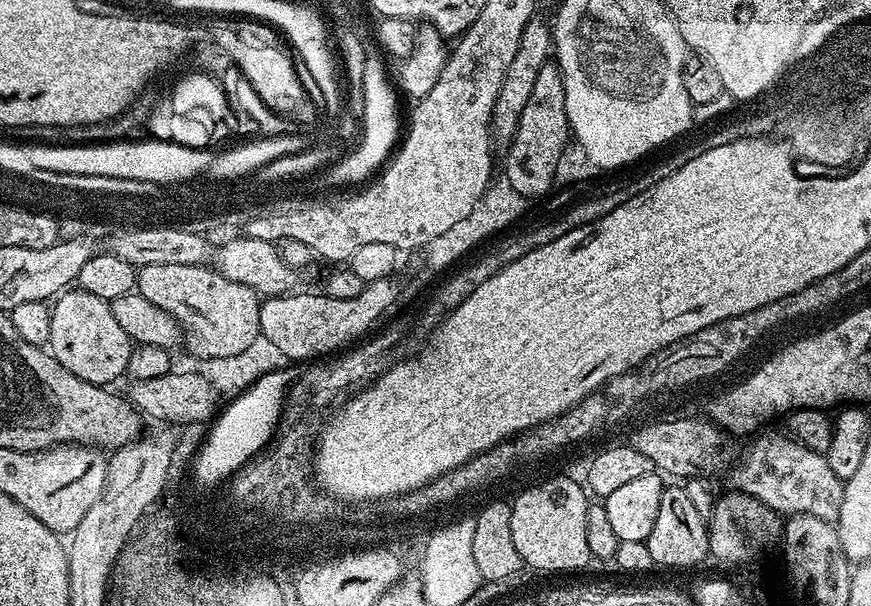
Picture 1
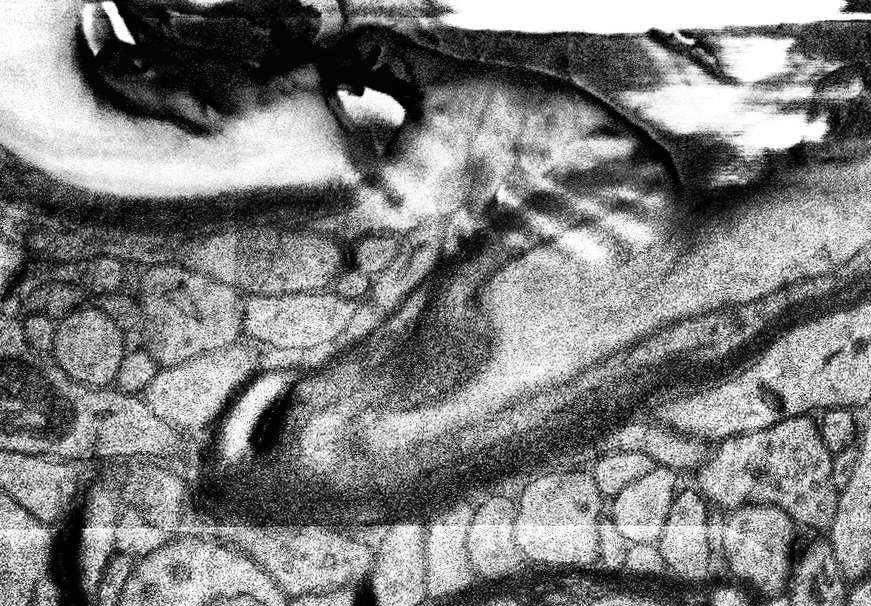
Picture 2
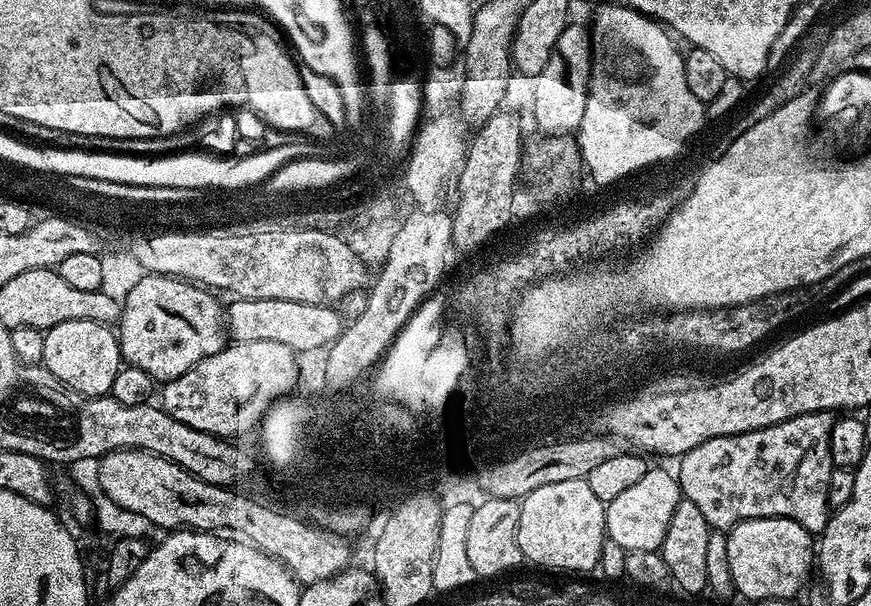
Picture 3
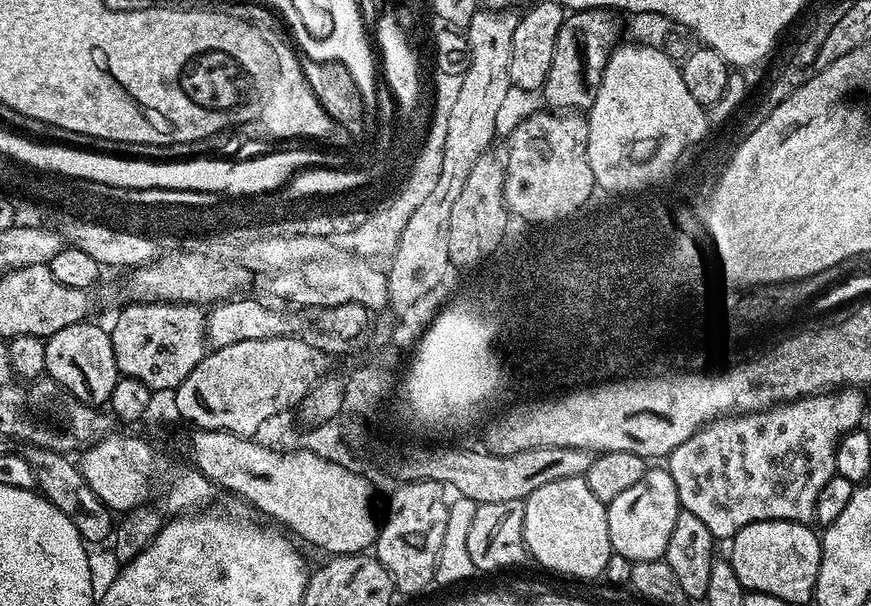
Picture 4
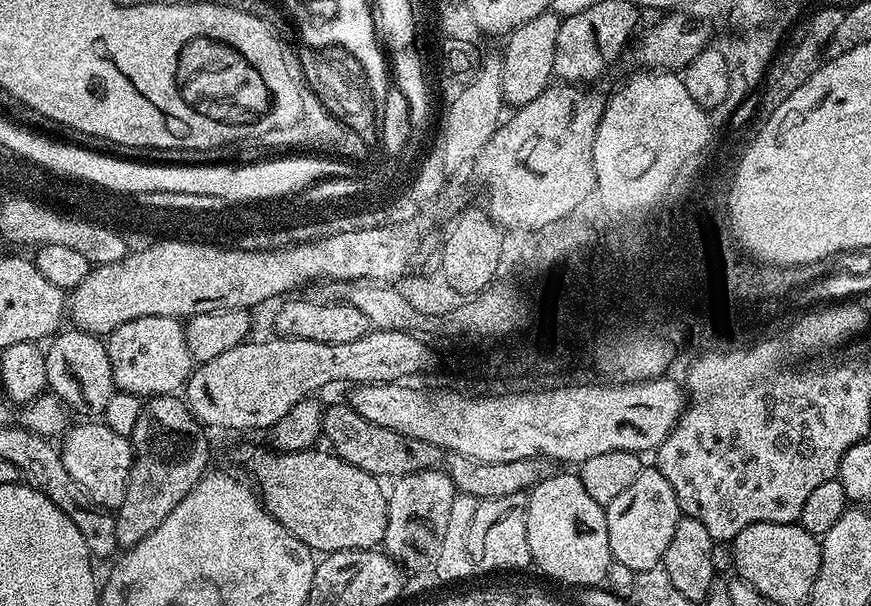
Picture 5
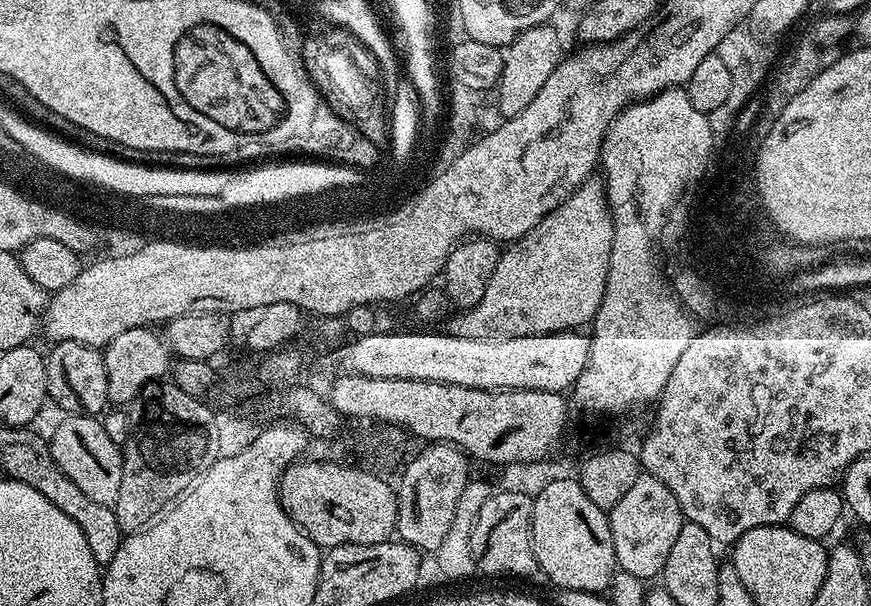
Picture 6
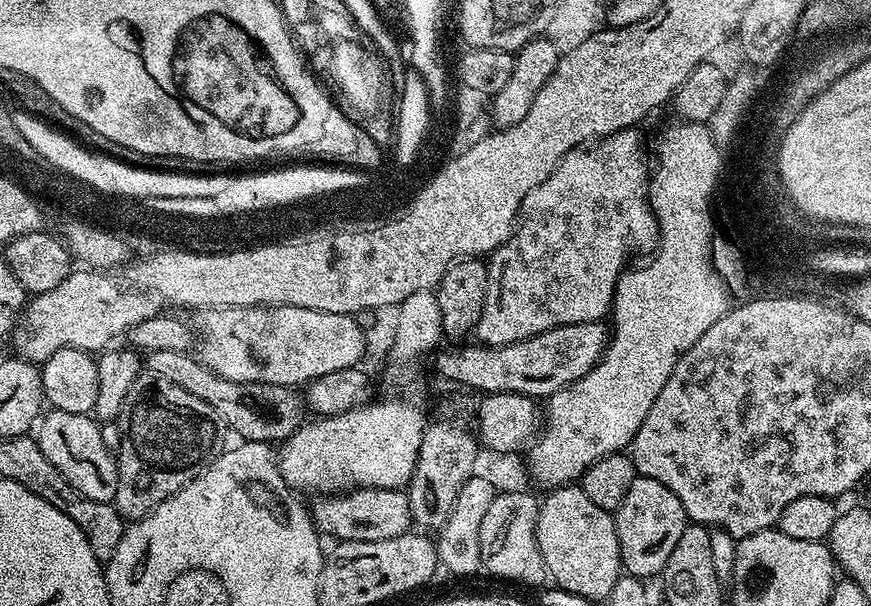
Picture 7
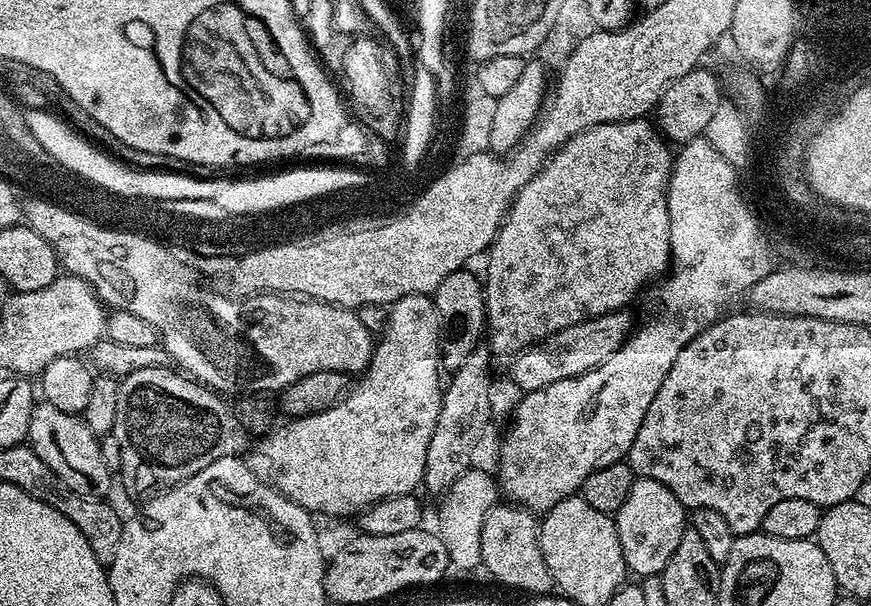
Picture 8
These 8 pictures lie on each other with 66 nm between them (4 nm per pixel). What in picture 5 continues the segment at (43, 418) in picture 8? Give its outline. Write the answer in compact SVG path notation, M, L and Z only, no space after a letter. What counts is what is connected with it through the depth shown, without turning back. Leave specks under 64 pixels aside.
M80 422L84 424L73 423L71 427L63 433L62 441L59 445L60 457L66 466L66 471L72 475L74 482L78 482L78 486L82 486L82 490L86 490L86 494L90 494L90 498L94 498L94 502L98 502L104 508L115 510L120 507L122 498L126 494L126 486L130 478L130 470L132 469L132 441L122 434L114 434L114 430L110 430L102 422Z

